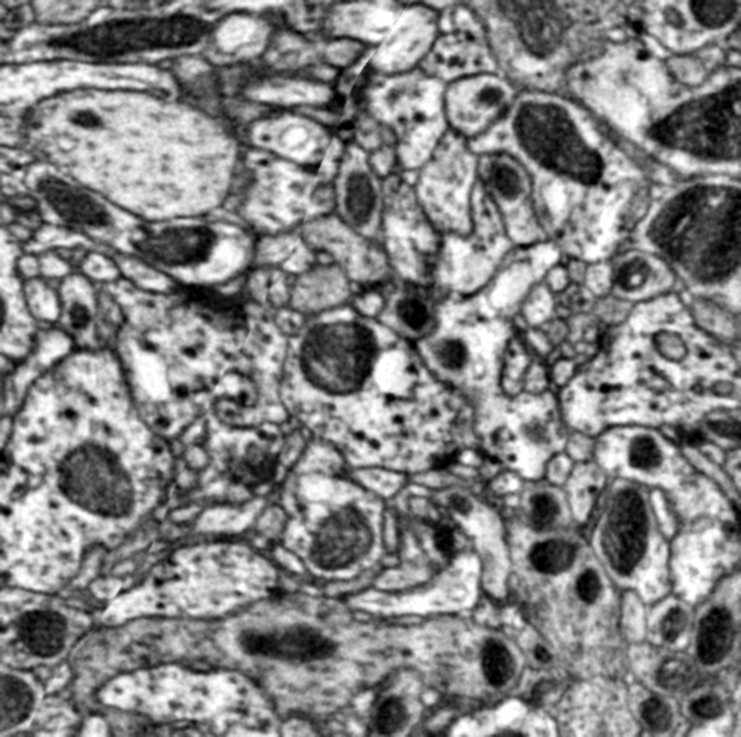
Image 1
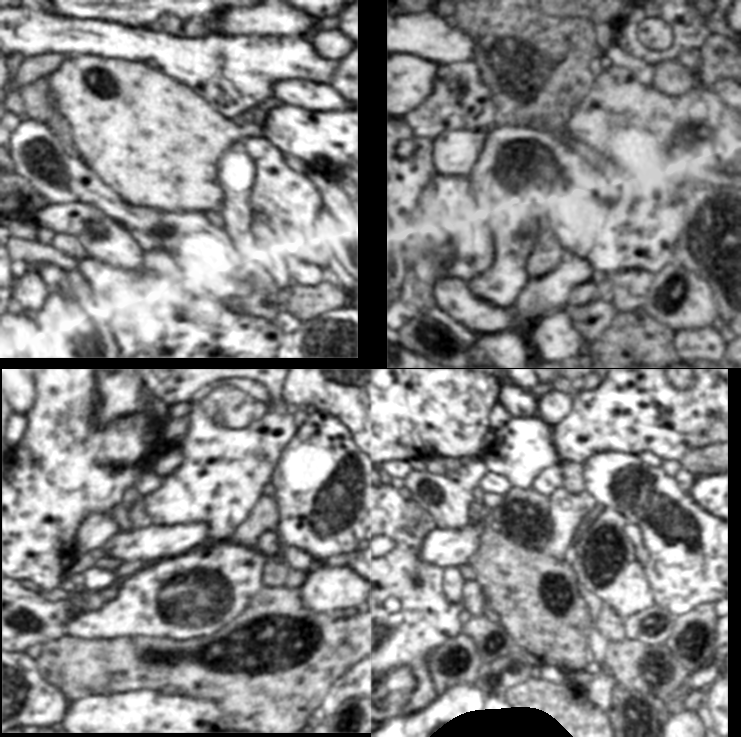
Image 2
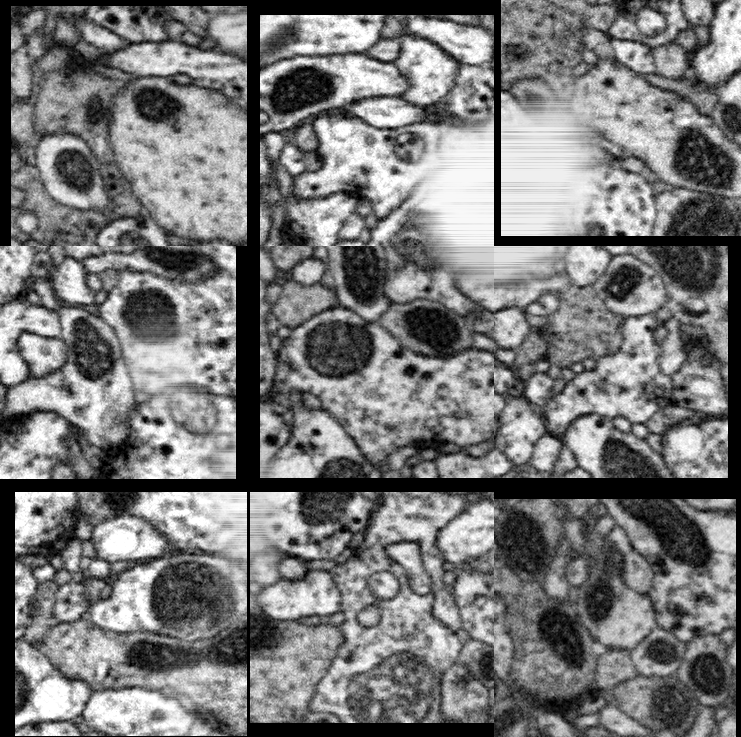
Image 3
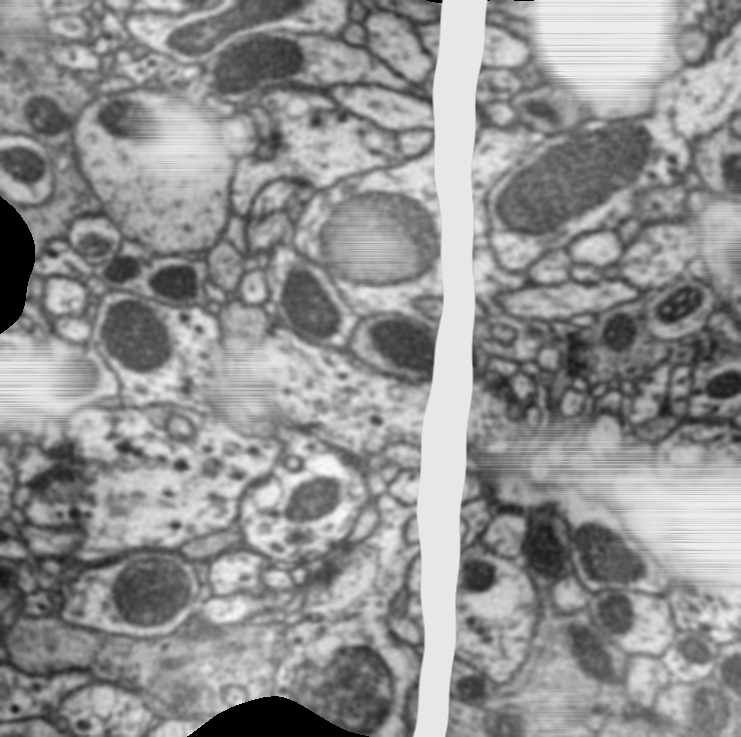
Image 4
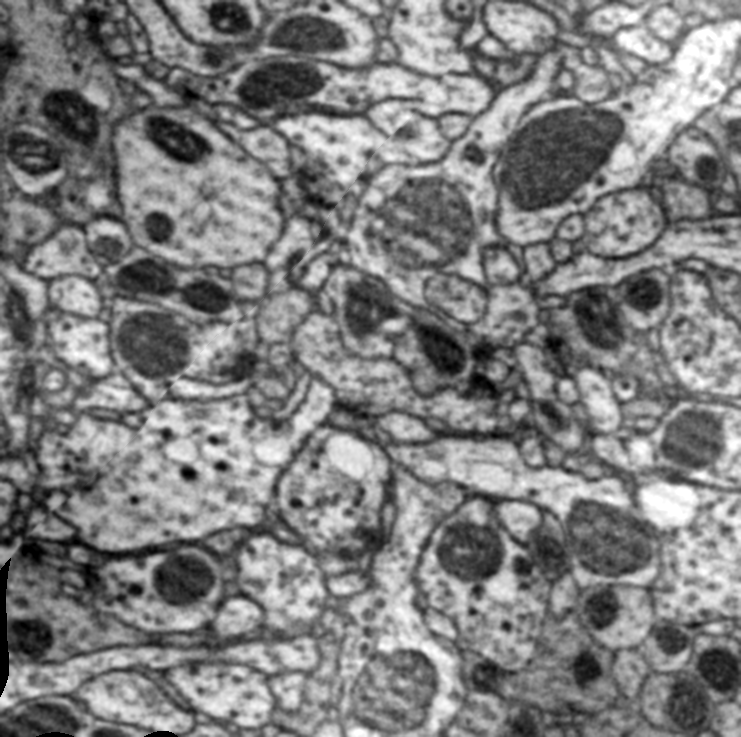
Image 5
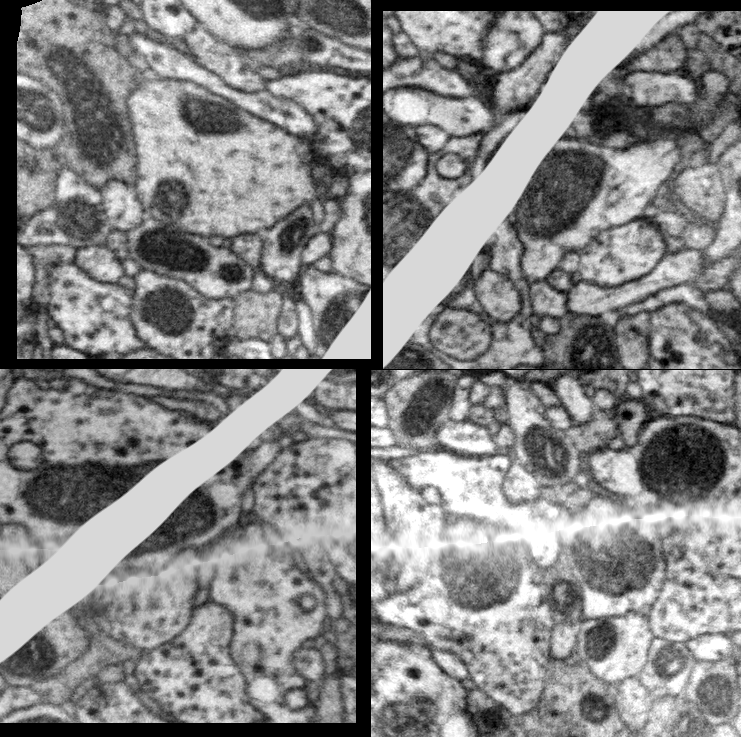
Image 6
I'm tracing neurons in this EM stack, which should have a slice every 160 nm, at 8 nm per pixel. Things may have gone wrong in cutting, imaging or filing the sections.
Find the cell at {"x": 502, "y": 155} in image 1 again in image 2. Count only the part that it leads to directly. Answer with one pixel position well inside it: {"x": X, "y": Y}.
{"x": 546, "y": 255}

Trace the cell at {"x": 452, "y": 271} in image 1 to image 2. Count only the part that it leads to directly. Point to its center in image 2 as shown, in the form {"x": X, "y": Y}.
{"x": 514, "y": 232}

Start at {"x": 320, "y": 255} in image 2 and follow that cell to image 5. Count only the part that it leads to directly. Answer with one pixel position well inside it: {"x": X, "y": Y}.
{"x": 250, "y": 284}

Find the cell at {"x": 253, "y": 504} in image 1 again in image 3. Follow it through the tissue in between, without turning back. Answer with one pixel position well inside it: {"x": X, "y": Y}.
{"x": 125, "y": 538}

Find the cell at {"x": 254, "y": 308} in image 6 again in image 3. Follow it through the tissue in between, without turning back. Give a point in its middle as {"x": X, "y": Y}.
{"x": 297, "y": 303}

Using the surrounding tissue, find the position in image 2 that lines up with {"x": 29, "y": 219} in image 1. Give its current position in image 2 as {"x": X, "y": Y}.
{"x": 19, "y": 200}

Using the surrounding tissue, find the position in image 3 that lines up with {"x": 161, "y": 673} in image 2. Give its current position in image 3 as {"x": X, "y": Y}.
{"x": 166, "y": 671}

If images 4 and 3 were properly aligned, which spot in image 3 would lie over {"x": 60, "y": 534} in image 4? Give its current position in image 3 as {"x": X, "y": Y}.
{"x": 105, "y": 536}

